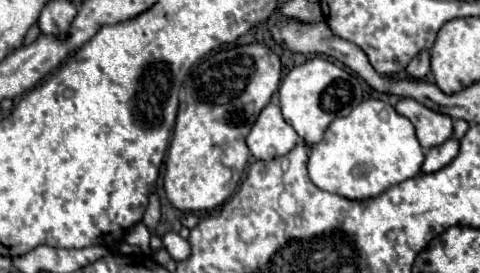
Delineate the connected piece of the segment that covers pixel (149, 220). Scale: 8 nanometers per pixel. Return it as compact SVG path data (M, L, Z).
M150 195L150 205L148 205L146 213L144 213L142 223L144 223L150 231L154 231L154 227L158 225L158 221L160 221L160 203L158 203L158 195Z

